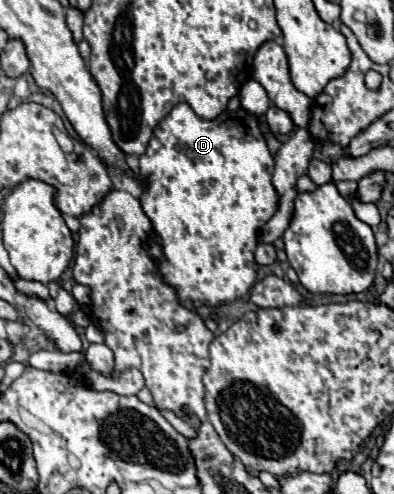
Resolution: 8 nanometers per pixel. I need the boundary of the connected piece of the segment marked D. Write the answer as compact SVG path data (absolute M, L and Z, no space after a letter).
M177 104L171 114L167 118L163 118L151 140L149 140L149 146L145 150L145 154L139 158L139 174L137 174L137 180L139 180L139 186L141 186L141 206L143 206L143 212L147 214L147 218L151 220L151 232L153 232L153 238L159 238L159 244L161 244L161 252L163 256L161 258L153 258L163 280L175 288L177 292L177 300L181 306L189 308L189 310L197 310L201 306L211 306L211 308L217 308L221 304L227 304L229 298L239 300L243 298L245 294L249 294L249 288L255 284L257 280L257 262L253 258L253 252L257 248L257 232L273 218L273 214L277 212L277 190L273 188L273 154L269 152L267 144L265 144L265 138L261 134L261 128L259 128L259 118L247 114L243 108L239 108L237 112L229 112L225 110L219 118L215 120L203 120L199 118L191 106L187 104Z

